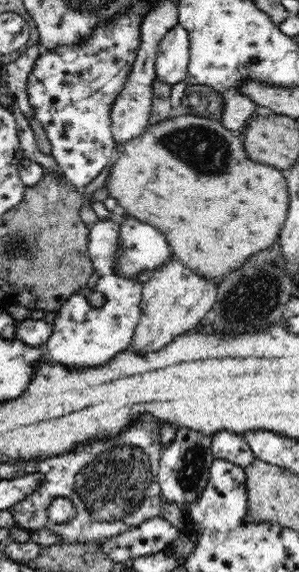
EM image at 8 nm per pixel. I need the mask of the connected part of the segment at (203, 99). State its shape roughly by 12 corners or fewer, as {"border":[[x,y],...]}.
{"border":[[187,84],[181,113],[221,120],[223,96]]}

